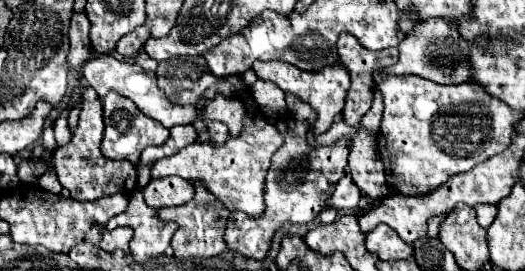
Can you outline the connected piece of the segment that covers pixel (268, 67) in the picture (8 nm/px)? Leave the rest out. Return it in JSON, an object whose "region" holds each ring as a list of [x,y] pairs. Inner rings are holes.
{"region":[[[255,61],[253,71],[259,75],[259,79],[263,81],[273,81],[275,85],[279,85],[285,93],[295,93],[299,95],[303,101],[307,101],[315,111],[317,111],[317,121],[313,125],[313,133],[325,133],[329,129],[329,125],[335,121],[335,117],[343,111],[345,105],[345,97],[347,97],[347,89],[349,89],[349,71],[341,65],[327,65],[319,71],[301,71],[295,65],[285,63],[284,61]]]}

